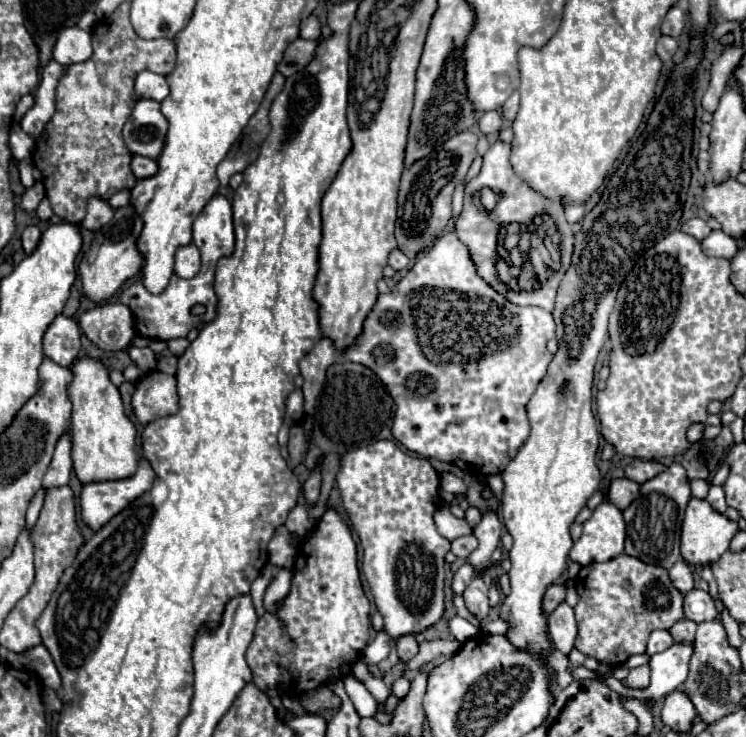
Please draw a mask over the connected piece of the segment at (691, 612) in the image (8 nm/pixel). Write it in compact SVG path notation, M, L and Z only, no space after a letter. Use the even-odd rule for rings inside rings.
M691 589L689 593L685 593L683 609L685 609L685 617L695 621L695 623L713 621L717 615L711 595L703 589Z

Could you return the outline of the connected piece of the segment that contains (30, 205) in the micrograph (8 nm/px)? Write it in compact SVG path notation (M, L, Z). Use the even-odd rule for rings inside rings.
M37 181L31 189L27 189L27 191L23 193L23 197L21 197L21 209L25 209L25 211L35 211L37 205L39 205L39 201L41 201L43 197L45 197L43 183Z

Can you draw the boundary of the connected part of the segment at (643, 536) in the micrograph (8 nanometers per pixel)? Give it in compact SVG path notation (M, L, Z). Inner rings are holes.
M671 463L663 473L645 481L641 485L639 497L623 511L623 517L627 521L625 553L641 559L645 563L669 569L681 555L679 553L679 537L681 537L683 513L685 513L689 499L691 499L689 479L687 479L681 463Z

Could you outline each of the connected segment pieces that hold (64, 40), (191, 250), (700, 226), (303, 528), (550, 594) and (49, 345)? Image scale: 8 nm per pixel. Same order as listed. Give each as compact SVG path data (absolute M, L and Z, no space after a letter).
M67 27L63 33L59 33L55 49L53 49L53 59L61 63L63 67L73 65L73 63L83 63L91 57L93 47L91 47L91 33L83 31L81 27Z
M189 243L185 247L179 247L175 253L175 273L183 279L191 279L197 275L201 267L201 259L199 259L199 249Z
M689 219L689 221L685 221L683 225L681 225L681 231L683 233L689 233L689 235L693 235L695 239L705 239L709 233L711 233L711 229L707 227L707 223L703 221L703 219Z
M297 505L297 507L289 513L289 517L287 517L287 521L285 521L285 527L287 527L291 533L299 535L299 537L307 535L311 523L309 523L309 517L307 517L307 509L305 509L305 505Z
M551 585L543 595L543 613L549 615L565 599L565 585Z
M57 315L55 321L49 325L49 329L45 331L43 351L57 365L69 367L81 351L79 325L71 317Z

